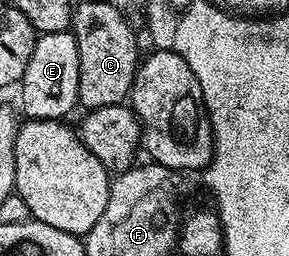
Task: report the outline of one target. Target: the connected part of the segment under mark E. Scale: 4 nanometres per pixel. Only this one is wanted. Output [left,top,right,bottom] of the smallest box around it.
[21,33,79,121]

